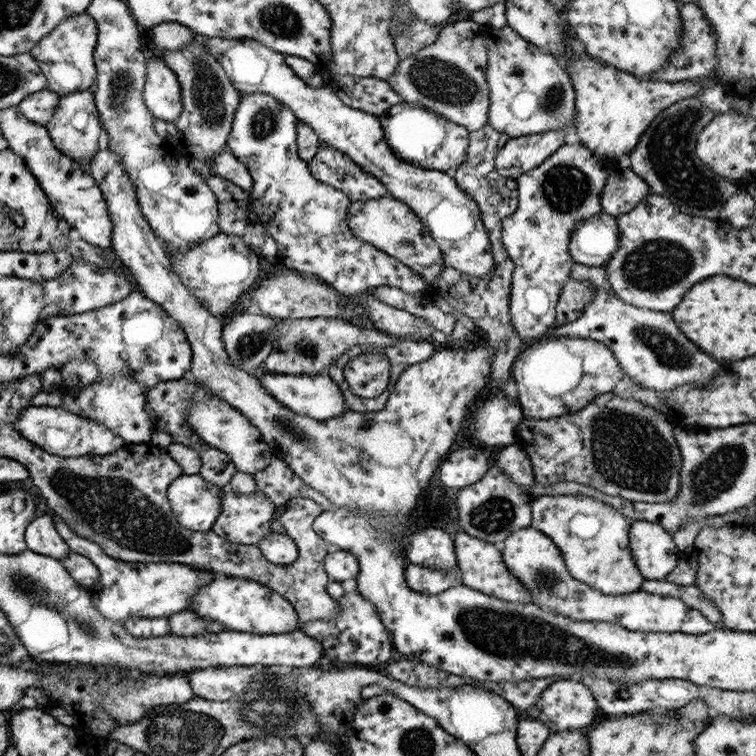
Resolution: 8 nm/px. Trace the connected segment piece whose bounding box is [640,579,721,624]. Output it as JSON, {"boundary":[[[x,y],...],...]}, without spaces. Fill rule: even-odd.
{"boundary":[[[643,579],[640,590],[678,598],[685,605],[697,609],[707,621],[713,624],[721,620],[721,611],[717,610],[717,605],[713,604],[709,597],[703,595],[695,585],[683,586],[665,580]]]}

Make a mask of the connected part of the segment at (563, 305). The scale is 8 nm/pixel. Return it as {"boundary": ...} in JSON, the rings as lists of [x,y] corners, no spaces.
{"boundary":[[[569,277],[563,284],[558,304],[555,305],[555,329],[575,320],[593,297],[594,292],[589,281],[572,280]]]}

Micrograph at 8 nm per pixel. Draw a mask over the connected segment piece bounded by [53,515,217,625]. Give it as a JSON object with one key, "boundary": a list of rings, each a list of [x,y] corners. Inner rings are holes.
{"boundary":[[[57,515],[53,518],[53,525],[57,533],[63,537],[63,541],[71,553],[77,553],[88,558],[97,568],[99,577],[94,586],[88,589],[91,602],[95,610],[103,618],[109,618],[111,622],[123,625],[129,618],[161,618],[171,617],[177,612],[187,608],[191,595],[197,594],[205,583],[213,580],[217,574],[207,570],[197,570],[191,566],[177,564],[175,562],[125,562],[111,558],[105,554],[99,545],[78,537],[65,521]]]}

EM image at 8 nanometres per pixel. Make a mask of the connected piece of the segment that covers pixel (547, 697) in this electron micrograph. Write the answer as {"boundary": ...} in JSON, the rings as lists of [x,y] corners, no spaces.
{"boundary":[[[562,678],[541,691],[536,704],[529,708],[525,716],[543,722],[549,728],[550,734],[557,734],[569,730],[586,729],[592,726],[601,714],[587,686],[583,686],[578,680]]]}

